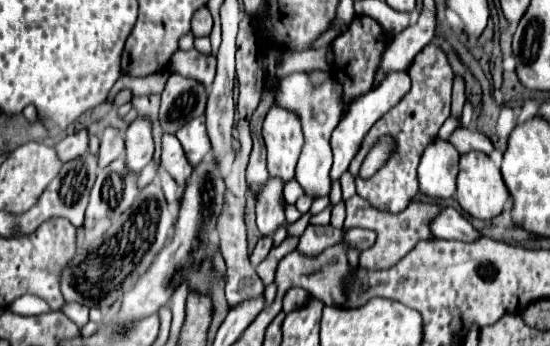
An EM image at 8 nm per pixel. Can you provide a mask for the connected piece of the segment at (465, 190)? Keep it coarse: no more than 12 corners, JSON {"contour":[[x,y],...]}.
{"contour":[[483,152],[459,160],[459,206],[495,218],[509,198],[499,168]]}

